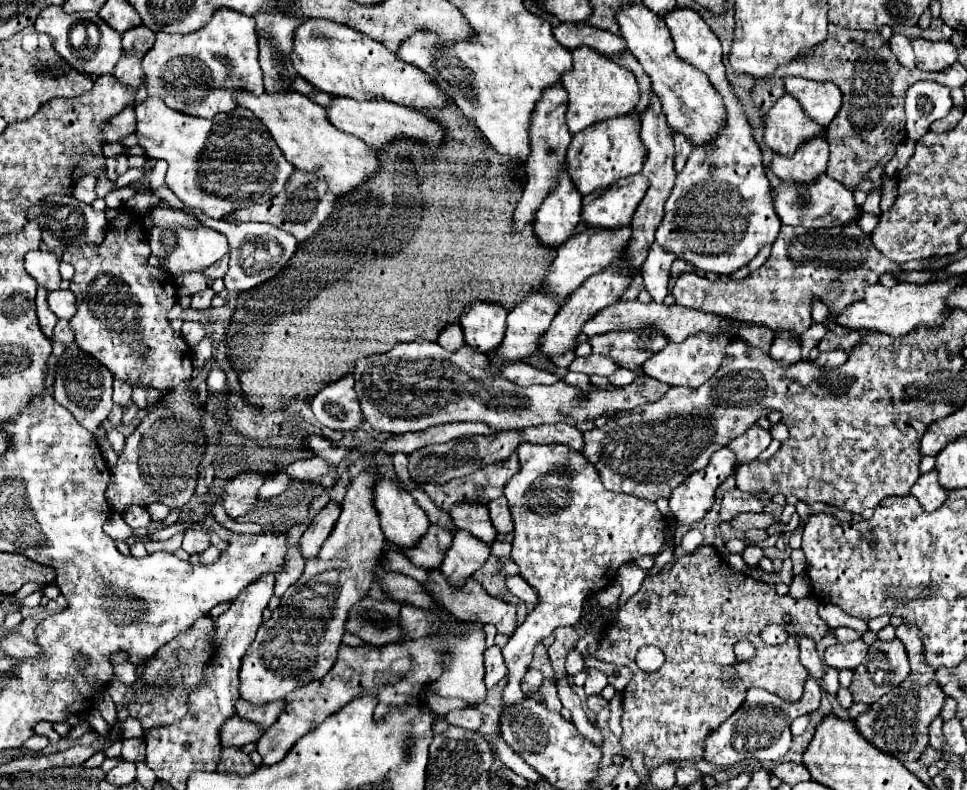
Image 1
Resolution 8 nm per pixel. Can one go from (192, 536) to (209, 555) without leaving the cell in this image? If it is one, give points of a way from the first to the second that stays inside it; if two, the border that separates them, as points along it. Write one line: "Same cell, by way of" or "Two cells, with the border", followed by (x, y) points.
Two cells, with the border (190, 555), (202, 553), (203, 551), (205, 551), (205, 549), (208, 549), (212, 545)

